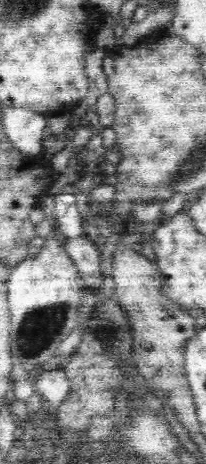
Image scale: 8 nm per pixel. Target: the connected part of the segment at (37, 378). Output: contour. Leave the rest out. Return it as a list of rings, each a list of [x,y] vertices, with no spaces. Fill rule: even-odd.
[[[64,368],[37,373],[38,375],[33,375],[36,393],[42,396],[46,404],[60,405],[69,395],[72,386]]]

